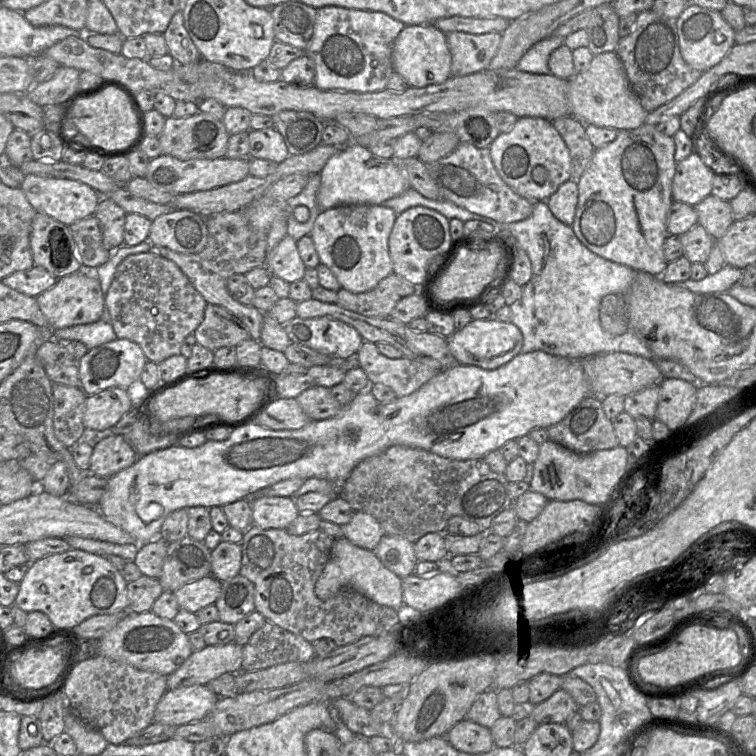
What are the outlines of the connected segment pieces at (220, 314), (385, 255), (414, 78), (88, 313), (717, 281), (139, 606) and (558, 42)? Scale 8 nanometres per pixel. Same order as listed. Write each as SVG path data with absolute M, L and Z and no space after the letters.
M207 304L204 319L193 335L197 343L212 350L236 347L251 338L246 325L225 308Z
M340 205L318 215L309 236L320 263L331 270L342 288L352 293L368 292L393 273L388 239L396 217L383 205Z
M433 24L405 26L394 42L392 64L409 87L423 88L445 82L451 77L451 54L446 34Z
M82 265L78 272L59 278L53 287L36 297L38 306L52 330L94 323L101 319L105 302L95 269Z
M725 265L720 271L714 274L708 274L702 280L694 281L692 279L688 279L684 282L674 283L669 285L676 285L682 287L688 289L693 293L708 294L708 293L715 293L715 292L727 292L732 286L738 283L742 275L743 275L743 269L736 268L730 265Z
M142 575L139 579L127 583L127 595L130 613L149 612L154 601L164 591L159 580Z
M551 35L537 42L519 60L516 69L534 74L552 74L548 67L551 53L564 44L564 38Z

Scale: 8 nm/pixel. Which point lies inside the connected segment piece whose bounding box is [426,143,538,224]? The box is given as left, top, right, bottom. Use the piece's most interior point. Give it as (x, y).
(467, 177)

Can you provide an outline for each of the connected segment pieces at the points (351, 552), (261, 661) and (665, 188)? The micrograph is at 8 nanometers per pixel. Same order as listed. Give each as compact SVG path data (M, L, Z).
M345 537L334 539L330 557L315 583L314 592L319 599L328 600L342 588L352 588L380 605L403 610L401 578L386 568L372 550L361 548Z
M266 620L242 646L242 671L266 669L287 662L306 663L315 656L312 643Z
M654 125L618 131L616 139L595 149L592 159L577 180L578 203L571 225L580 242L596 255L622 264L636 271L661 276L667 266L664 257L664 241L667 232L667 213L673 203L672 180L677 162L674 159L675 141L656 129Z

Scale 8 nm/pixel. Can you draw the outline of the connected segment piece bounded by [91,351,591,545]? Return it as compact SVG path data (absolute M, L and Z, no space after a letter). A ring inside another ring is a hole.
M532 351L532 352L528 352L528 353L519 353L513 359L511 359L508 363L498 367L497 369L493 369L493 370L486 370L486 369L483 369L483 368L480 368L480 367L477 367L477 366L474 366L474 365L455 364L455 365L453 365L450 368L447 368L447 369L439 371L432 379L430 379L428 382L423 384L415 392L413 392L413 393L411 393L409 395L403 396L403 397L396 397L393 401L391 401L389 403L379 402L373 396L373 394L371 393L369 388L366 389L366 390L363 390L363 391L361 391L361 392L359 392L357 394L355 399L349 405L344 406L342 408L342 410L337 415L335 415L334 417L331 417L331 418L328 418L328 419L325 419L325 420L310 421L307 425L305 425L304 427L302 427L300 429L295 429L295 430L292 430L292 429L291 430L272 430L272 429L260 426L260 425L255 424L255 423L250 423L250 424L247 424L245 426L242 426L242 427L239 427L239 428L233 430L233 432L231 433L230 437L228 439L226 439L226 440L223 440L223 441L209 441L208 440L203 445L201 445L199 447L196 447L196 448L182 447L182 446L179 446L179 445L175 444L175 445L172 445L170 447L166 447L166 448L163 448L163 449L151 452L149 454L140 456L140 457L138 457L138 459L136 460L136 462L132 466L121 470L120 472L118 472L117 474L111 476L108 479L108 484L107 484L107 488L106 488L106 491L105 491L104 495L100 499L99 503L97 504L97 506L91 506L91 507L97 507L99 512L100 512L100 514L105 519L113 522L118 527L120 527L122 530L124 530L125 532L130 534L135 539L136 544L142 545L142 544L146 544L146 543L152 541L153 539L159 538L160 531L161 531L161 526L162 526L164 520L166 519L166 517L171 512L173 512L175 510L179 510L179 509L183 509L183 508L189 508L189 507L196 507L196 506L202 506L202 507L207 507L207 508L211 508L211 507L214 507L214 506L223 507L224 505L233 503L233 502L235 502L235 501L237 501L239 499L244 499L249 494L254 493L254 492L258 491L259 489L262 489L262 488L265 488L267 486L273 485L273 484L275 484L275 483L277 483L279 481L282 481L282 480L293 479L293 478L301 478L301 479L304 479L304 480L307 480L309 478L321 478L321 479L326 479L326 480L328 480L328 481L330 481L330 482L332 482L334 484L338 484L337 486L339 486L339 484L343 483L349 477L349 475L351 474L353 469L361 461L363 461L364 459L369 458L371 456L374 456L376 454L379 454L382 451L384 451L385 449L387 449L388 447L393 446L393 445L404 445L404 446L421 448L421 449L424 449L424 450L429 451L431 453L437 454L439 456L442 456L442 457L445 457L445 458L450 458L450 459L455 459L455 460L483 459L483 457L486 454L488 454L489 452L494 451L494 450L499 450L501 448L501 446L503 446L508 440L511 440L511 439L516 439L517 440L521 436L528 435L529 432L534 430L534 429L539 429L539 428L545 428L545 429L547 429L551 425L554 425L554 424L558 423L574 407L576 407L585 397L587 397L590 394L591 394L590 387L589 387L589 384L588 384L588 382L586 380L586 377L584 375L580 359L569 359L569 358L566 358L566 357L560 357L560 356L551 355L551 354L548 354L548 353L543 352L543 351Z

